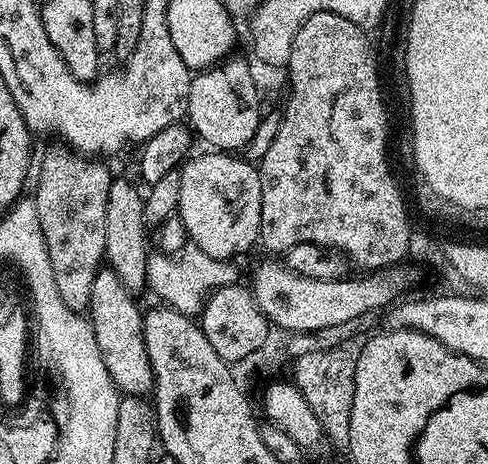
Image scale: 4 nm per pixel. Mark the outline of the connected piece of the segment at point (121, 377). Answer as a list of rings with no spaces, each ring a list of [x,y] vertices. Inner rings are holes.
[[[103,267],[92,279],[92,299],[88,310],[90,326],[94,328],[96,343],[104,355],[104,367],[112,375],[114,385],[122,395],[146,395],[153,390],[154,372],[144,343],[143,310],[134,302],[135,294],[124,283],[116,270]]]

